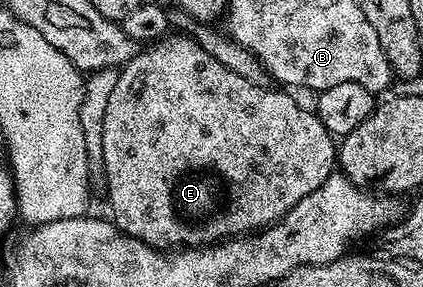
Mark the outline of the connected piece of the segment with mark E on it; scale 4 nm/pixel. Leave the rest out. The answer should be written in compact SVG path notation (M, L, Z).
M172 35L164 36L162 39L156 40L154 43L148 44L146 47L140 48L135 56L118 70L119 78L111 85L111 90L107 93L107 106L103 109L103 126L99 129L99 149L103 152L103 177L107 180L107 201L111 204L110 216L113 222L121 232L127 236L133 236L152 246L157 250L170 250L172 247L200 247L212 246L218 242L224 242L230 238L240 238L244 235L258 234L266 229L267 226L274 225L282 220L295 204L301 202L301 199L308 196L311 192L321 187L323 183L333 174L333 170L337 165L337 141L331 136L326 127L321 123L321 119L315 116L310 108L302 109L293 98L290 97L290 92L284 91L282 88L264 87L261 85L251 85L247 79L243 79L240 75L235 75L233 71L227 70L213 56L207 55L202 47L194 41L190 35L184 37L171 37Z

